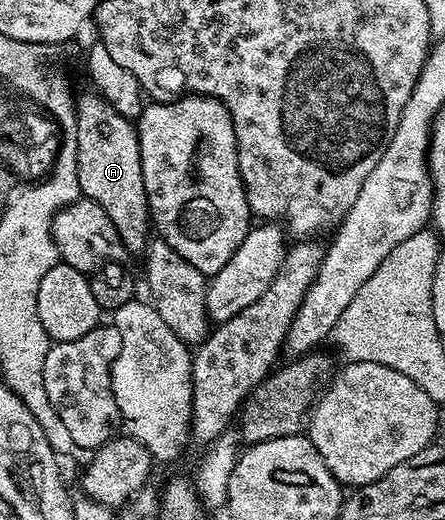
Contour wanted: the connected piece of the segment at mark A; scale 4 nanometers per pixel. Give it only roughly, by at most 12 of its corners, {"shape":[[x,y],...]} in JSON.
{"shape":[[98,92],[76,104],[81,195],[129,255],[150,241],[133,119]]}

